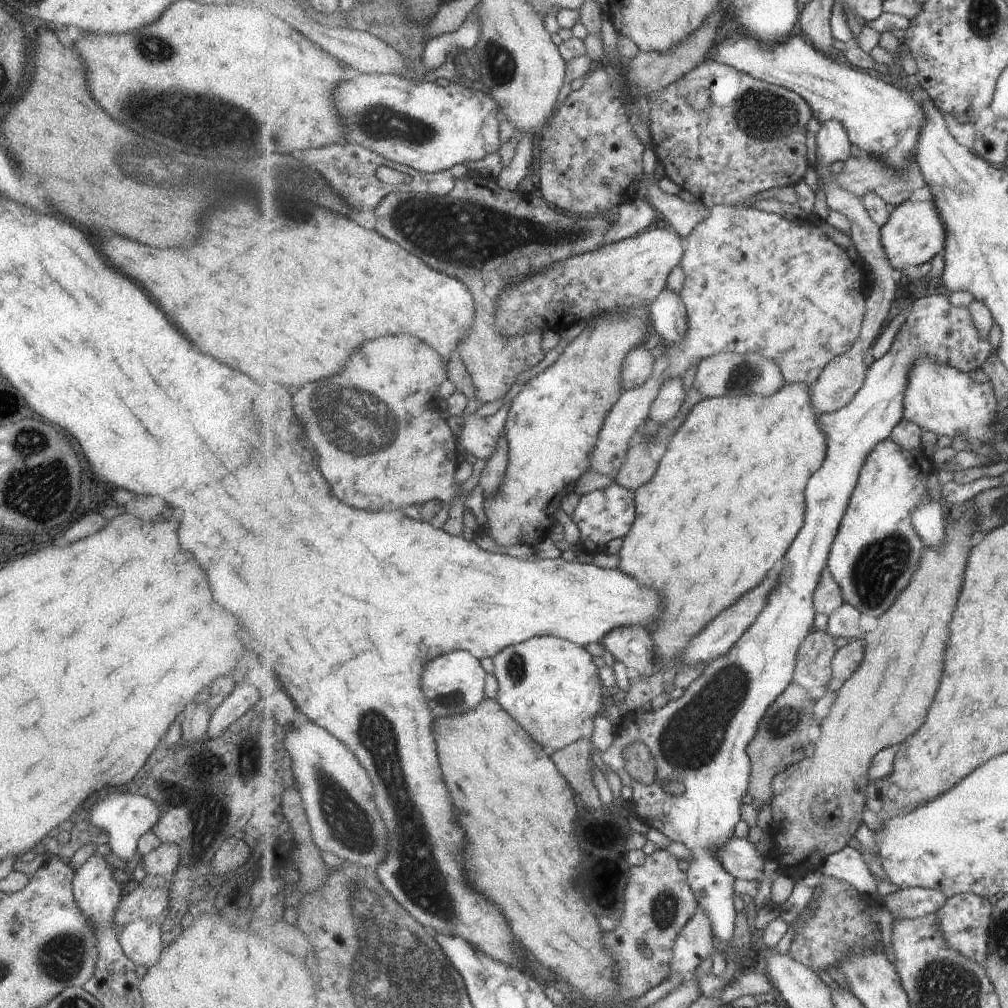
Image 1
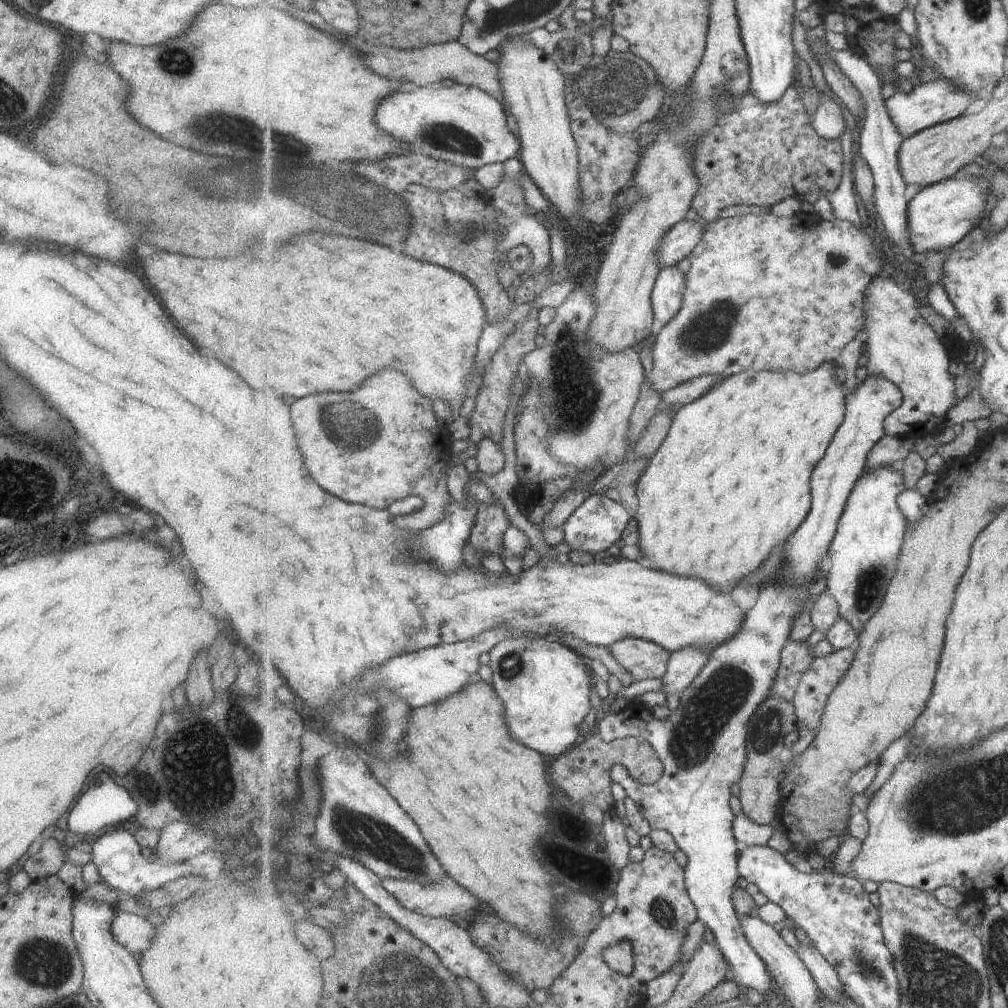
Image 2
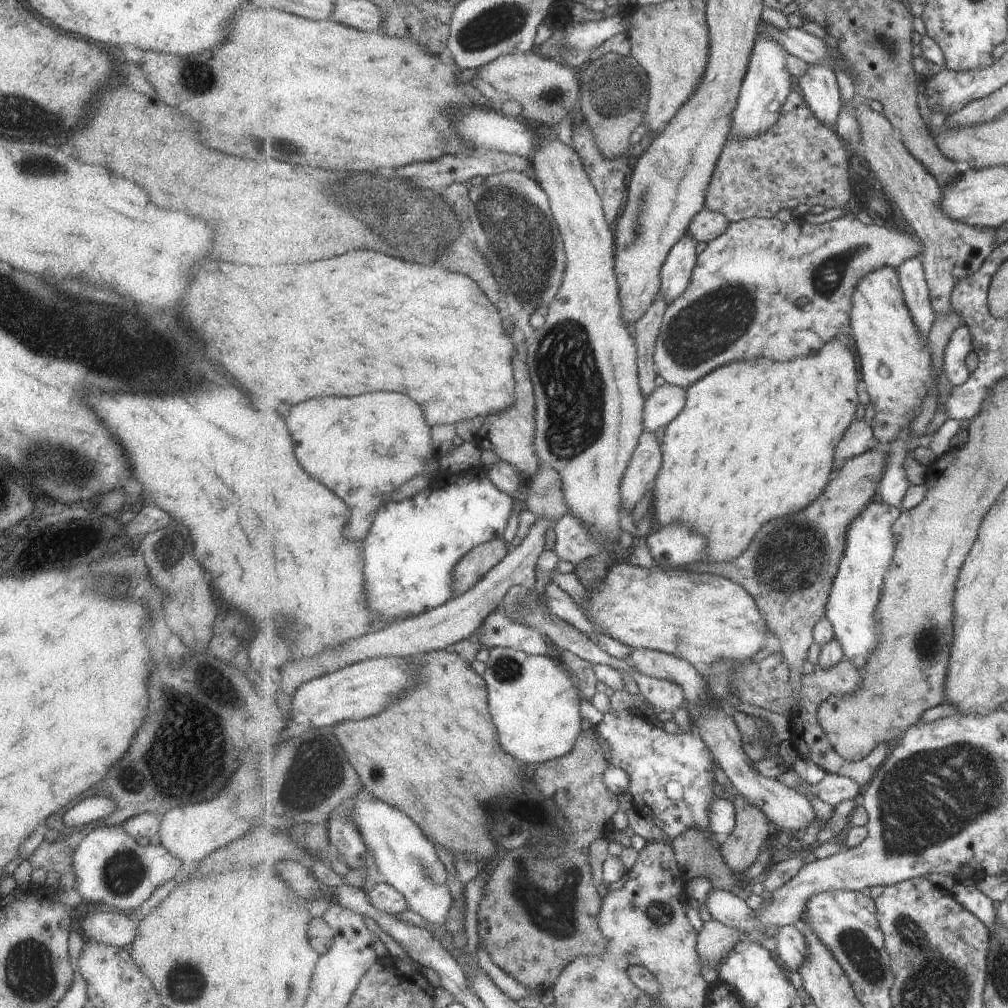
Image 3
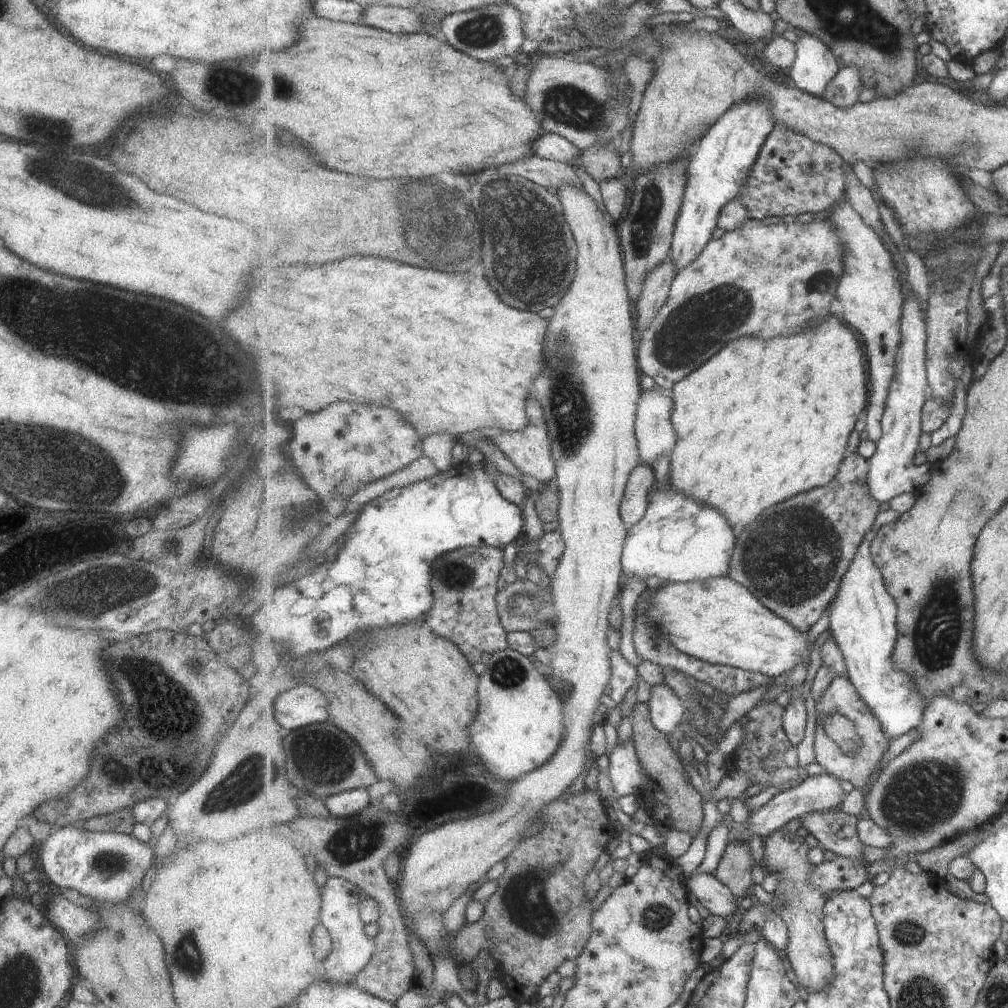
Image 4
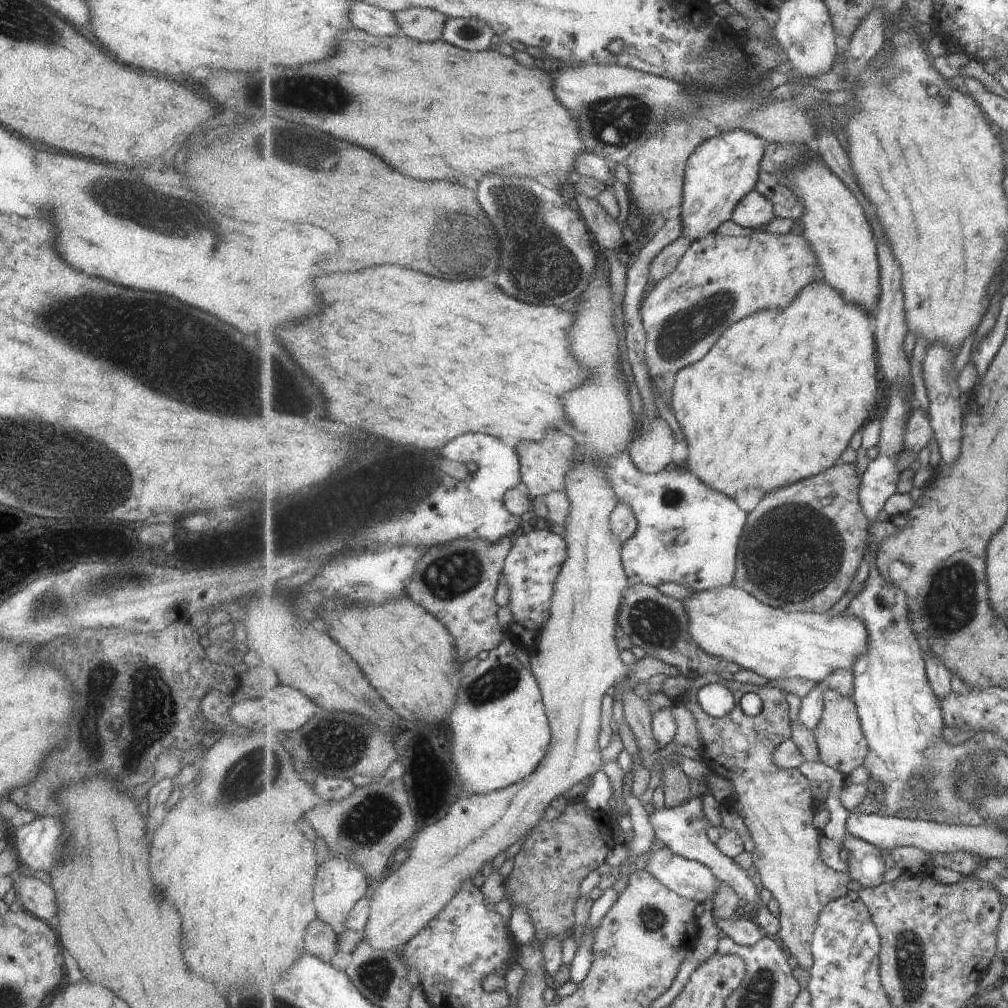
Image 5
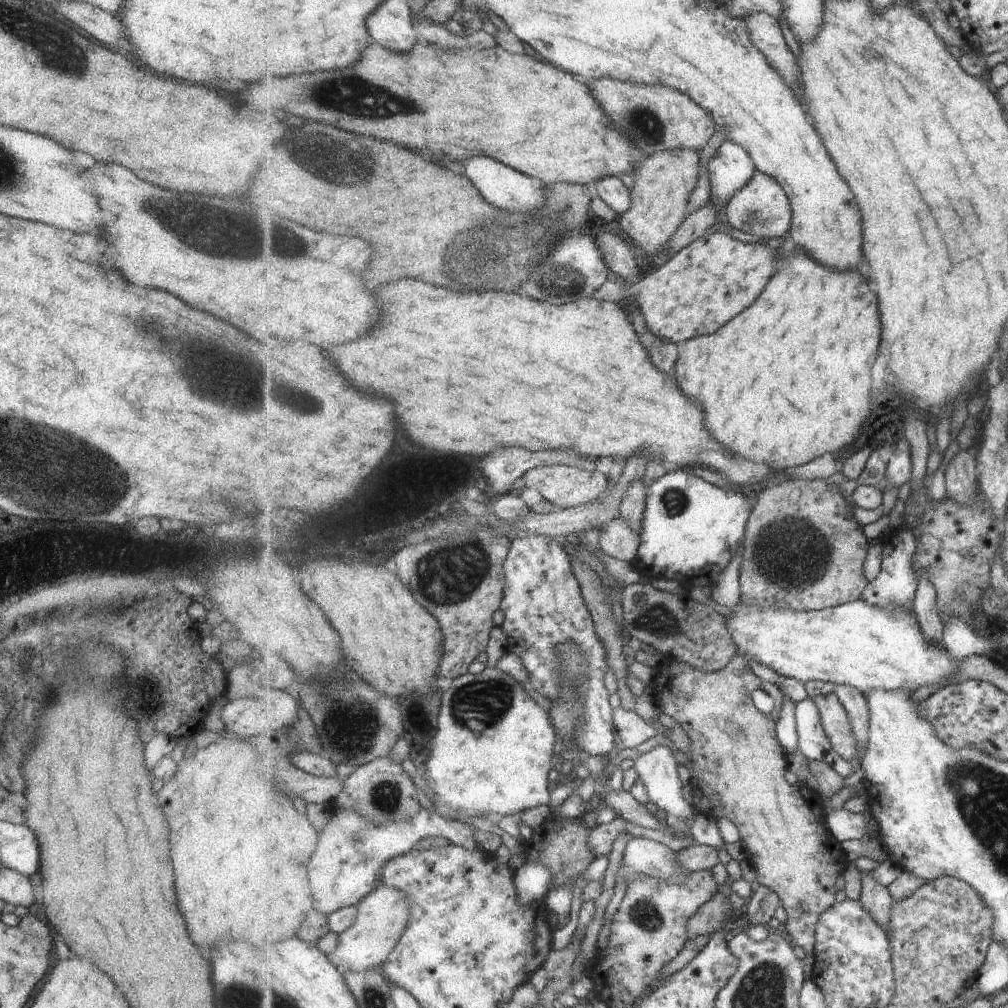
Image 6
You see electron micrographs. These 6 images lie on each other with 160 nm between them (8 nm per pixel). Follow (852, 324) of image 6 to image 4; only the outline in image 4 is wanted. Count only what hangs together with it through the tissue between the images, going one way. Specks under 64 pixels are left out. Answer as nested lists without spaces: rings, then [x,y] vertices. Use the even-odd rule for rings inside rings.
[[[833,314],[831,316],[828,317],[827,322],[824,321],[815,330],[807,330],[805,334],[799,334],[793,338],[775,338],[773,342],[767,342],[767,350],[765,350],[765,340],[737,339],[683,381],[678,382],[674,390],[670,392],[675,405],[672,423],[676,430],[676,445],[670,454],[671,466],[667,480],[677,492],[684,493],[698,503],[709,505],[723,513],[736,531],[741,531],[753,524],[769,507],[788,501],[798,494],[827,486],[840,472],[845,450],[849,444],[849,436],[853,434],[859,414],[863,412],[867,402],[867,374],[865,374],[867,370],[863,362],[866,357],[863,354],[866,352],[863,352],[861,342],[857,340],[853,328],[849,324],[843,326]]]

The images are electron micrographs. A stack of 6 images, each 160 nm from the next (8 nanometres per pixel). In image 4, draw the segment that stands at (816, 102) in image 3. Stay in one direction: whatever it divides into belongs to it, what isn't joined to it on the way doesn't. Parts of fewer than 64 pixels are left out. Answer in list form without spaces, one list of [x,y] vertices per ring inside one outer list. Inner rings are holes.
[[[805,33],[805,36],[796,38],[796,63],[790,70],[790,78],[795,82],[795,86],[803,92],[823,98],[827,92],[829,83],[842,69],[842,64],[833,54],[833,51],[820,38],[810,33]]]

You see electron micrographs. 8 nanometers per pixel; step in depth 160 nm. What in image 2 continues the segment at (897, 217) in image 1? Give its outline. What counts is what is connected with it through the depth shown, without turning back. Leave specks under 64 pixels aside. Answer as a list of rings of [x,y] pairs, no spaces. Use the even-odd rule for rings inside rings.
[[[988,178],[950,180],[921,189],[908,202],[908,234],[915,253],[945,251],[959,246],[975,225],[987,220],[995,197],[988,190]]]

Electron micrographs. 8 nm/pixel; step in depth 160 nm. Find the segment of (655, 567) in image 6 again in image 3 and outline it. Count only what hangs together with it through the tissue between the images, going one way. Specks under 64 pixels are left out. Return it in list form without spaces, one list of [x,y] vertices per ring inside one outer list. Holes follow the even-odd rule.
[[[673,523],[652,531],[646,544],[650,557],[659,561],[659,568],[675,569],[693,562],[703,562],[702,558],[706,555],[706,538],[688,526]]]

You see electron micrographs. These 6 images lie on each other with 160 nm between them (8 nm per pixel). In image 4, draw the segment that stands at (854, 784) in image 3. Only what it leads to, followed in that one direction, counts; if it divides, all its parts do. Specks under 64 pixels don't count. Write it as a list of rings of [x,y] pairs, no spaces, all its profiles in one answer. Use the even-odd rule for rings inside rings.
[[[827,772],[809,776],[809,778],[796,787],[779,792],[766,805],[751,813],[745,825],[734,824],[731,829],[730,842],[743,841],[747,843],[749,836],[753,836],[753,834],[756,834],[763,840],[775,831],[779,831],[779,828],[785,827],[785,824],[789,824],[791,820],[815,811],[836,809],[844,801],[842,799],[843,795],[843,788],[841,788],[840,780],[837,777],[829,775]]]

